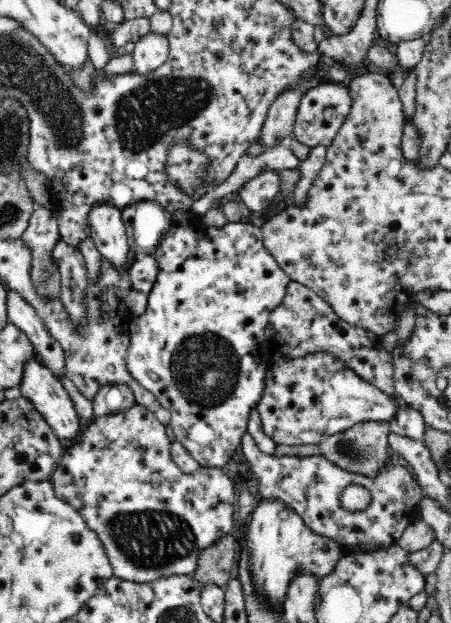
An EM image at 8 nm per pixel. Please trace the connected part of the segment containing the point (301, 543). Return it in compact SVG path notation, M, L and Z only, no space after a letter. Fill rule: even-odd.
M261 497L253 508L247 535L250 538L251 563L254 579L259 591L270 597L272 602L283 606L287 585L291 582L297 567L306 568L306 574L320 578L331 574L341 558L338 545L329 537L313 534L301 515L279 497Z

